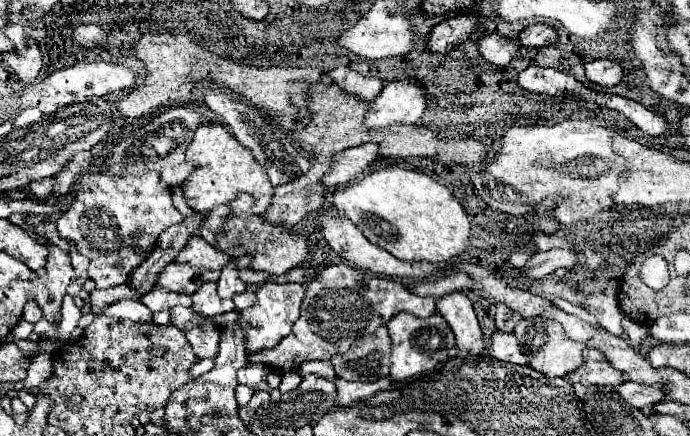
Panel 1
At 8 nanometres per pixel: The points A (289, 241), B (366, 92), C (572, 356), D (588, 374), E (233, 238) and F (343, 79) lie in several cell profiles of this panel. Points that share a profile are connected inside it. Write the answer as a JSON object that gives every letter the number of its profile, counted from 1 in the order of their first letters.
{"A":1,"B":2,"C":3,"D":4,"E":1,"F":2}

